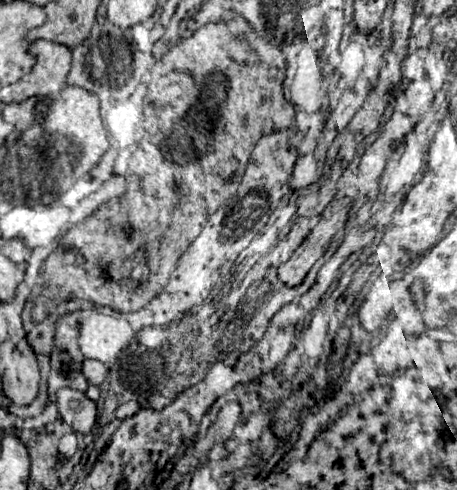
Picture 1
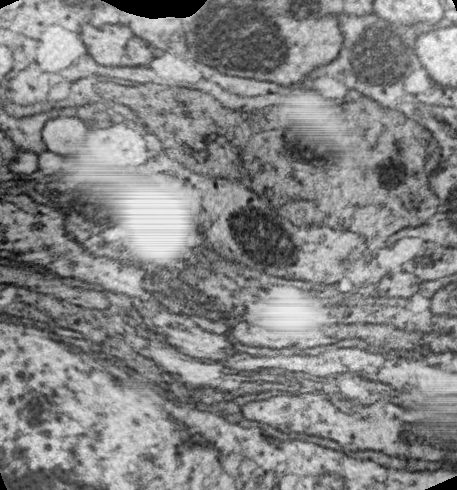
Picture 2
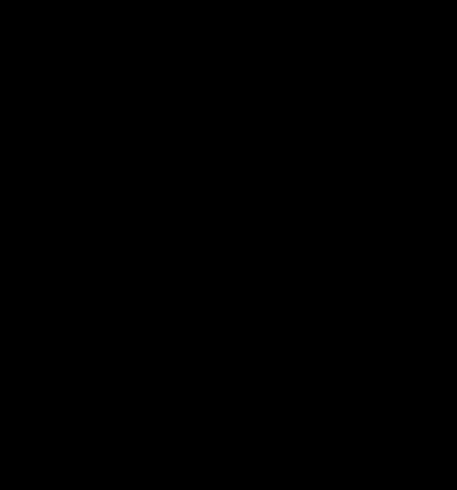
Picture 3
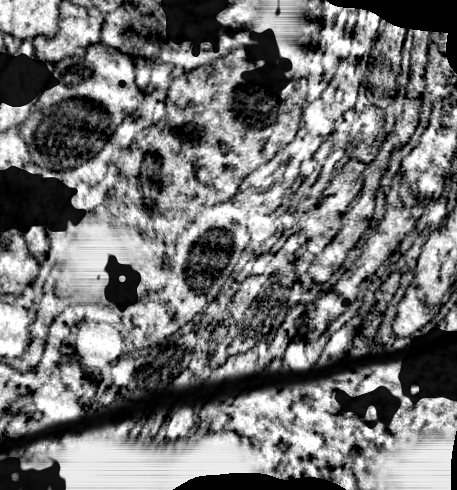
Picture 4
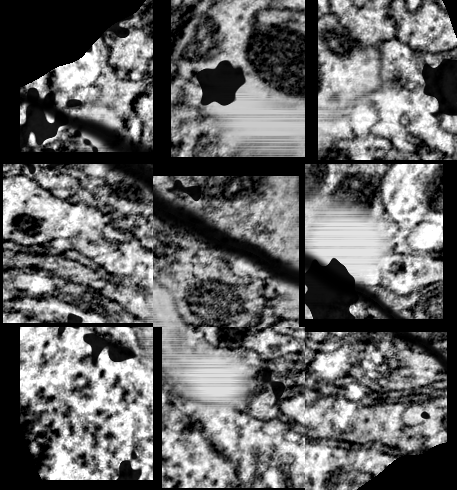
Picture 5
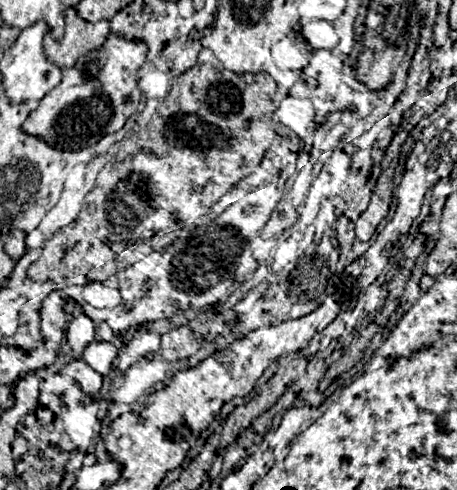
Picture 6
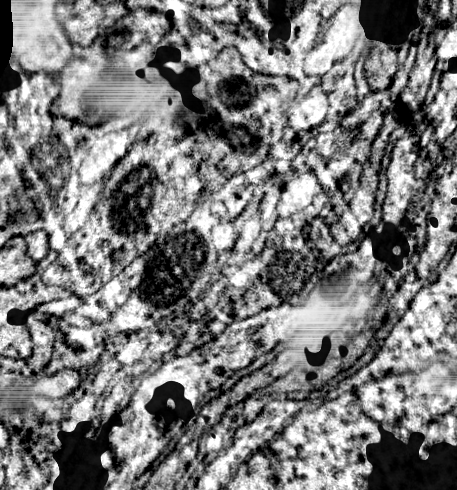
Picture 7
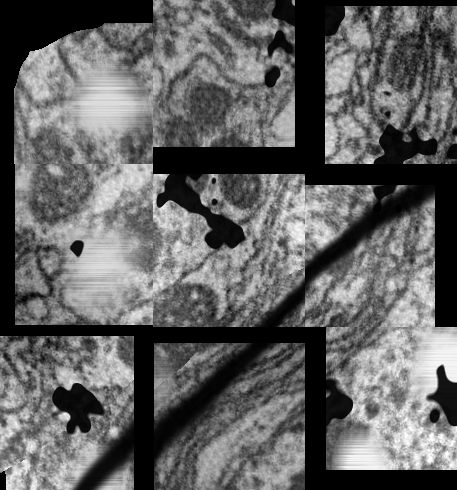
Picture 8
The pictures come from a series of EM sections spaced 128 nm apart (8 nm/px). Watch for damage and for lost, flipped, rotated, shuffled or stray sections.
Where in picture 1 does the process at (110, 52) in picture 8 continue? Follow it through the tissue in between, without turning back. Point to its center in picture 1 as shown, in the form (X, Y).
(48, 76)

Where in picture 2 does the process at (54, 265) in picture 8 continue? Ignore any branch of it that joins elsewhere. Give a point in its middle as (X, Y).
(139, 52)

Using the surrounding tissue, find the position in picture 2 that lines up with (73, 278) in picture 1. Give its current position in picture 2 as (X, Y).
(152, 105)

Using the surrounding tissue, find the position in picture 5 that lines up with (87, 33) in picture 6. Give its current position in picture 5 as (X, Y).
(379, 31)

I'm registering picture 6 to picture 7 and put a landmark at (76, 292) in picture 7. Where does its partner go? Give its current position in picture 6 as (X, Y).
(89, 282)

